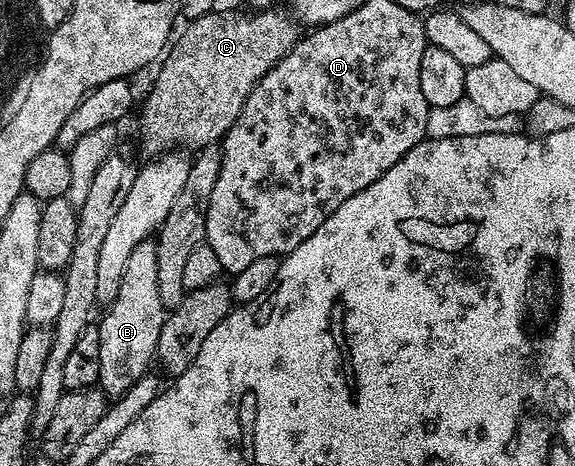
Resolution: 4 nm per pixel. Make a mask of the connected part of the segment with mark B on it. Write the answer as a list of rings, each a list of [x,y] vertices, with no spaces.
[[[153,240],[140,243],[124,266],[120,291],[114,301],[105,306],[97,322],[100,335],[100,375],[98,385],[107,398],[117,399],[141,377],[151,372],[150,361],[158,356],[160,331],[168,316],[168,307],[160,299],[158,272],[156,272],[157,244]]]

